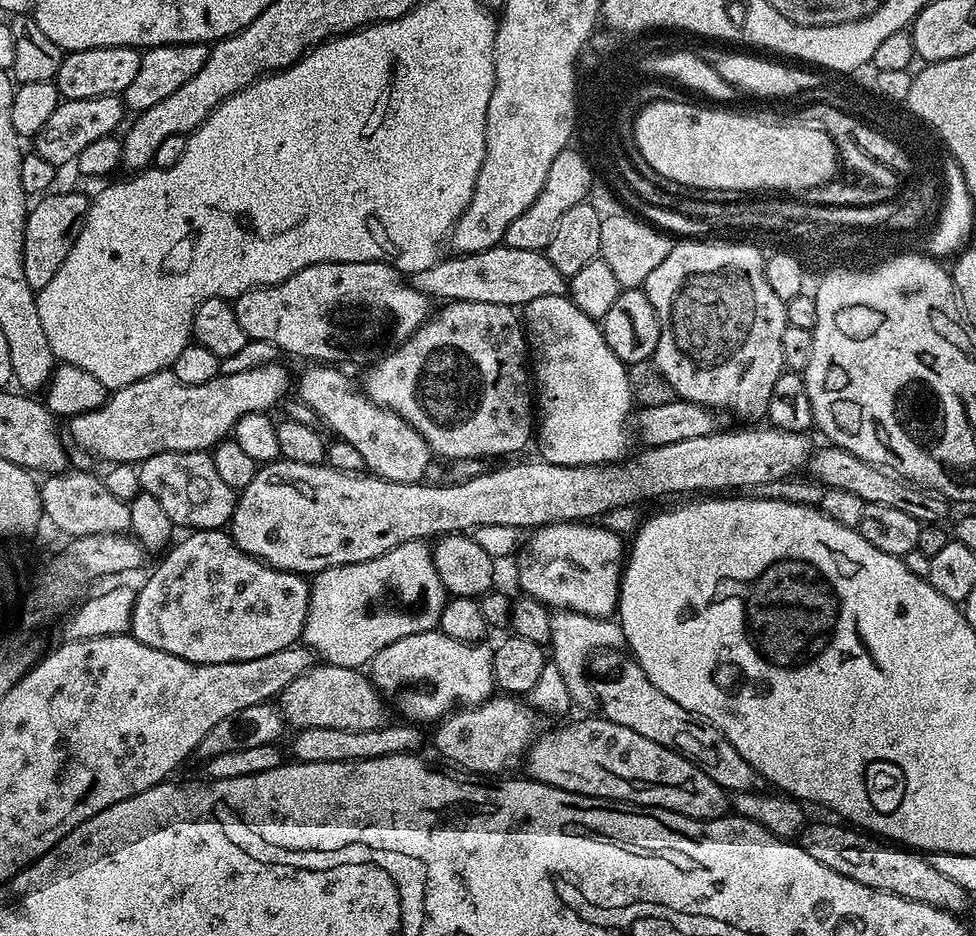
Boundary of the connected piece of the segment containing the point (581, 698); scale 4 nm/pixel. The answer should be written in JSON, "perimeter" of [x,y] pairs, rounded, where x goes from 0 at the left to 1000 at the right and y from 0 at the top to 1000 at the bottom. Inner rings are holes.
{"perimeter":[[[570,652],[563,657],[564,662],[564,705],[570,709],[579,725],[580,737],[587,753],[607,752],[607,733],[600,719],[605,706],[616,694],[635,694],[640,691],[639,674],[634,661],[617,658],[601,658],[581,652]]]}

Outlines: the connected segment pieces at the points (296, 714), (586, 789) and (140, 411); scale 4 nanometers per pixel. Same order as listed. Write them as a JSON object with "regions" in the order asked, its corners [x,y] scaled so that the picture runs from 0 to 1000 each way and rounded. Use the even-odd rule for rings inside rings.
{"regions":[[[[325,708],[297,729],[285,745],[289,764],[300,779],[342,776],[342,780],[383,780],[394,772],[394,745],[386,739],[372,717],[355,712]]],[[[610,763],[603,769],[590,769],[579,778],[570,778],[567,782],[550,785],[541,796],[541,802],[535,813],[540,832],[550,833],[559,840],[580,844],[597,850],[608,850],[618,855],[633,855],[637,859],[647,859],[657,863],[677,863],[699,870],[708,876],[734,876],[743,871],[748,863],[748,850],[732,831],[719,827],[715,818],[703,814],[691,801],[658,788],[651,780],[642,776],[633,776],[633,771],[620,769],[618,764]]],[[[287,387],[269,389],[260,395],[248,395],[248,400],[223,401],[207,412],[195,412],[182,408],[175,397],[159,397],[141,408],[124,410],[112,422],[111,428],[100,438],[80,442],[69,450],[69,465],[82,479],[87,479],[94,487],[102,491],[113,491],[116,497],[134,496],[154,489],[167,483],[207,483],[216,481],[241,458],[244,447],[252,442],[275,440],[282,437],[287,428],[296,422],[295,397]]]]}

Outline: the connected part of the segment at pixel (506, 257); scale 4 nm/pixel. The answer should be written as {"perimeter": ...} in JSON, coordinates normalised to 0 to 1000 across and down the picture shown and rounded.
{"perimeter":[[[513,259],[502,267],[463,271],[460,275],[460,278],[448,277],[436,288],[421,292],[420,302],[424,310],[441,318],[447,319],[448,316],[451,323],[506,323],[524,330],[547,323],[547,318],[582,314],[582,299],[569,287],[568,280],[564,280],[556,268],[531,267]]]}

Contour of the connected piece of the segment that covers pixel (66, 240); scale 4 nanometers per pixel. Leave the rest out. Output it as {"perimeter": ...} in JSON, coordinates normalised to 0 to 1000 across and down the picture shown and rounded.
{"perimeter":[[[57,205],[38,213],[32,219],[27,237],[25,266],[23,267],[23,288],[27,288],[27,301],[31,301],[34,310],[40,310],[59,293],[64,280],[68,280],[68,271],[72,271],[72,263],[76,263],[76,254],[86,240],[90,228],[91,210],[82,205]]]}

